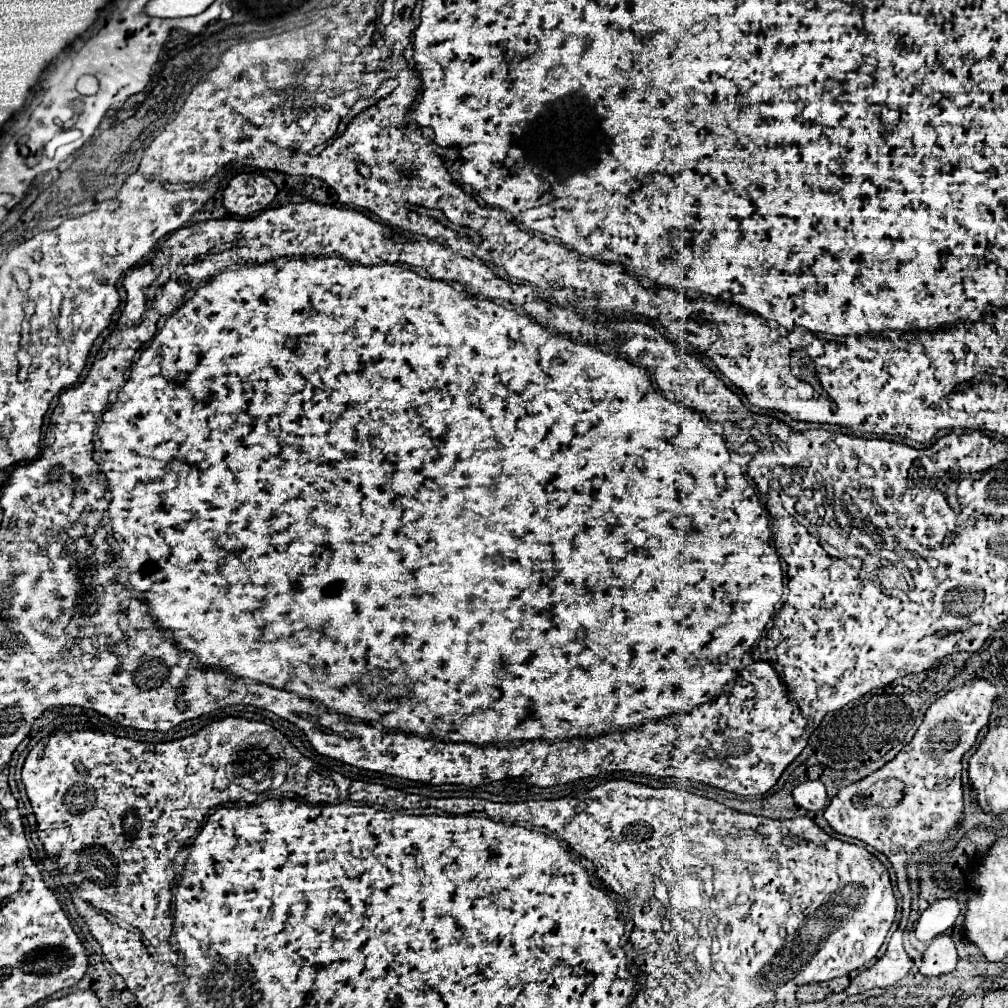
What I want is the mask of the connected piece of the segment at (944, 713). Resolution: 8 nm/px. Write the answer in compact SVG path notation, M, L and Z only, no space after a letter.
M982 678L948 690L926 710L916 736L892 762L864 780L842 788L824 812L824 818L838 834L870 844L890 860L902 894L902 920L908 920L906 912L910 912L912 900L906 882L906 862L922 842L942 842L958 826L964 810L960 760L988 722L994 698L996 686Z

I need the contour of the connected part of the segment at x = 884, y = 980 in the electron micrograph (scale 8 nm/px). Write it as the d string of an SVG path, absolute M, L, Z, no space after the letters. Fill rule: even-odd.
M888 948L886 954L868 970L860 972L852 984L850 984L850 994L858 994L858 992L866 992L874 986L894 986L900 978L904 978L908 974L908 970L912 968L912 960L906 954L904 948Z

